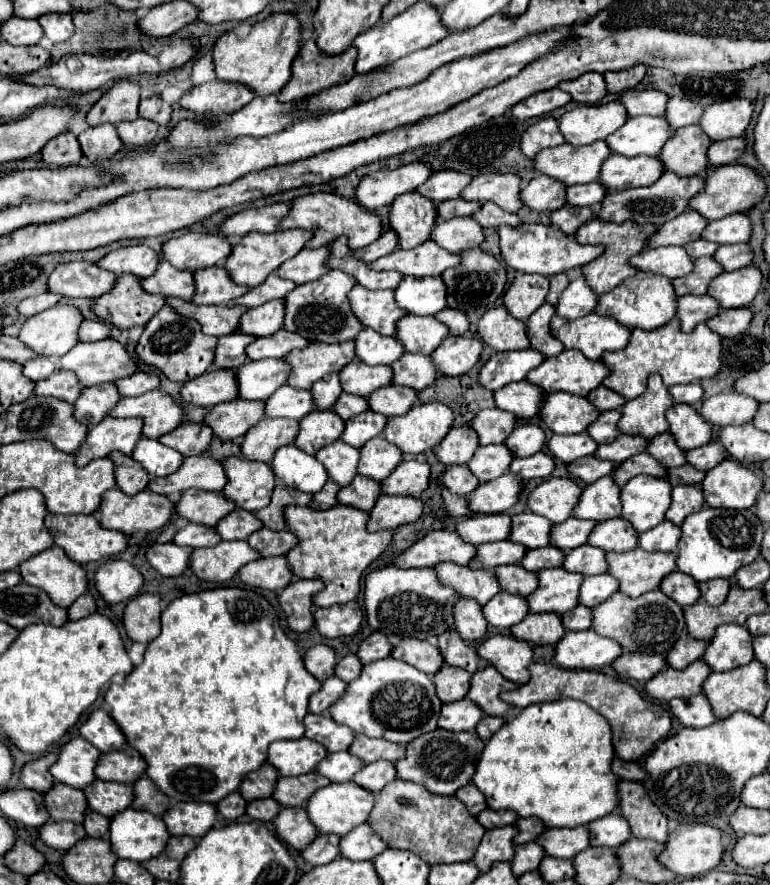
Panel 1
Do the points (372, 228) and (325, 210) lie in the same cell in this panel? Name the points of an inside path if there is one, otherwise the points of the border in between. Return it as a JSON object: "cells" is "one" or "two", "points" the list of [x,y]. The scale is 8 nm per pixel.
{"cells":"one","points":[[373,227]]}

